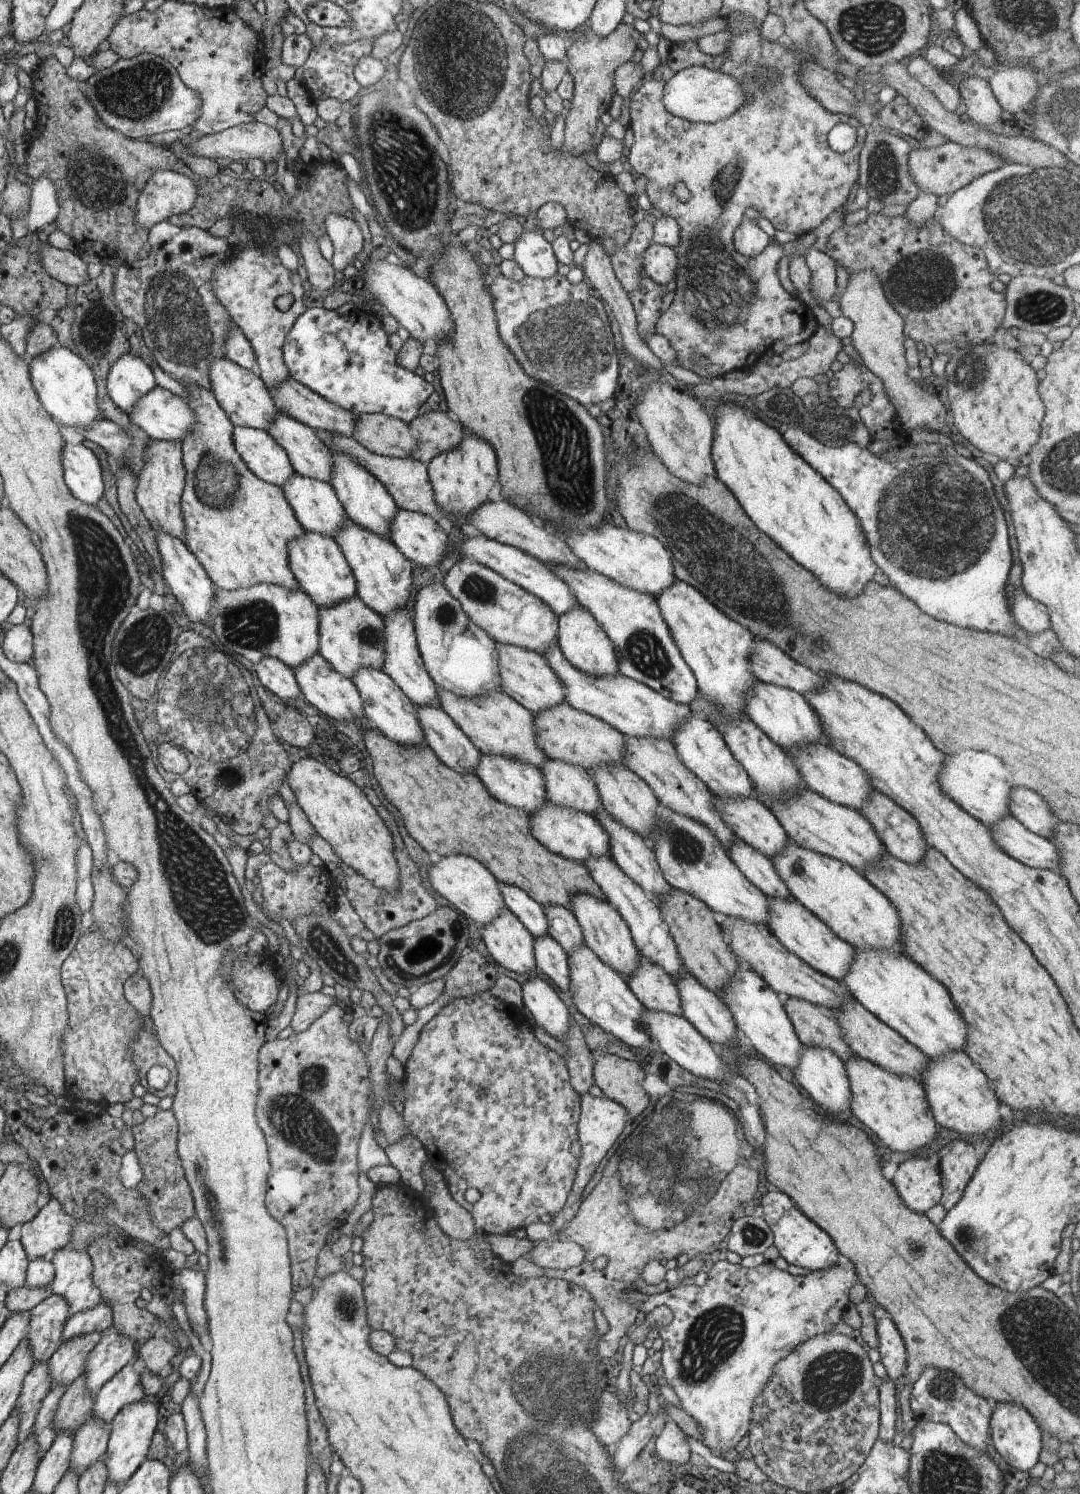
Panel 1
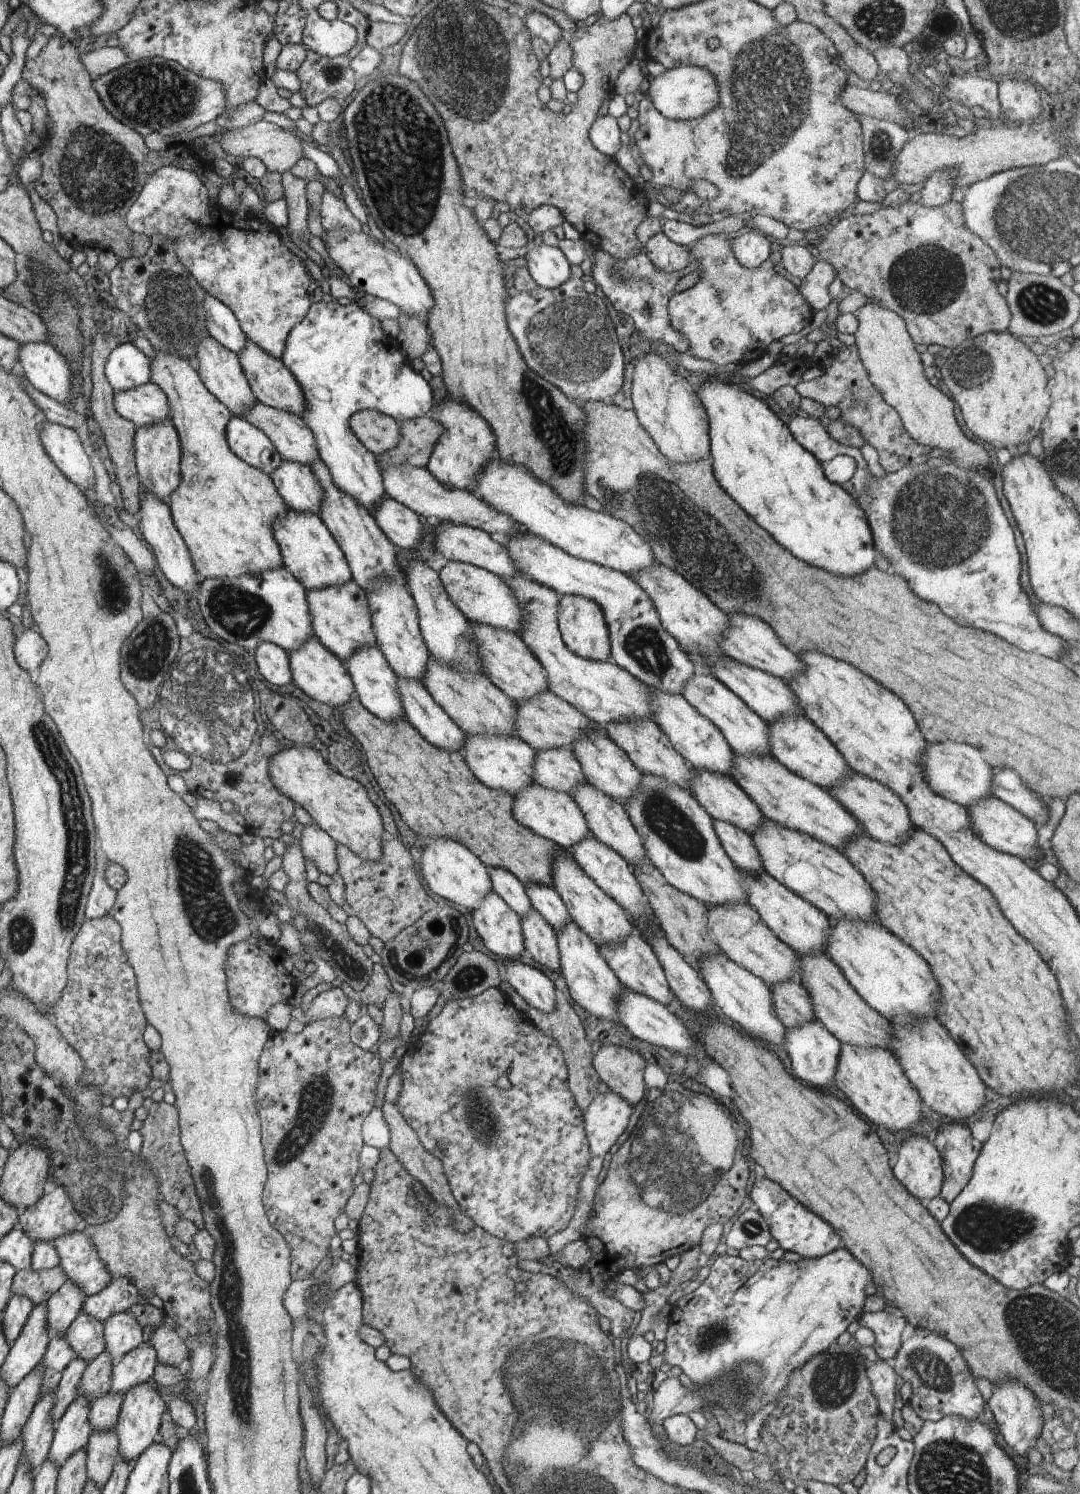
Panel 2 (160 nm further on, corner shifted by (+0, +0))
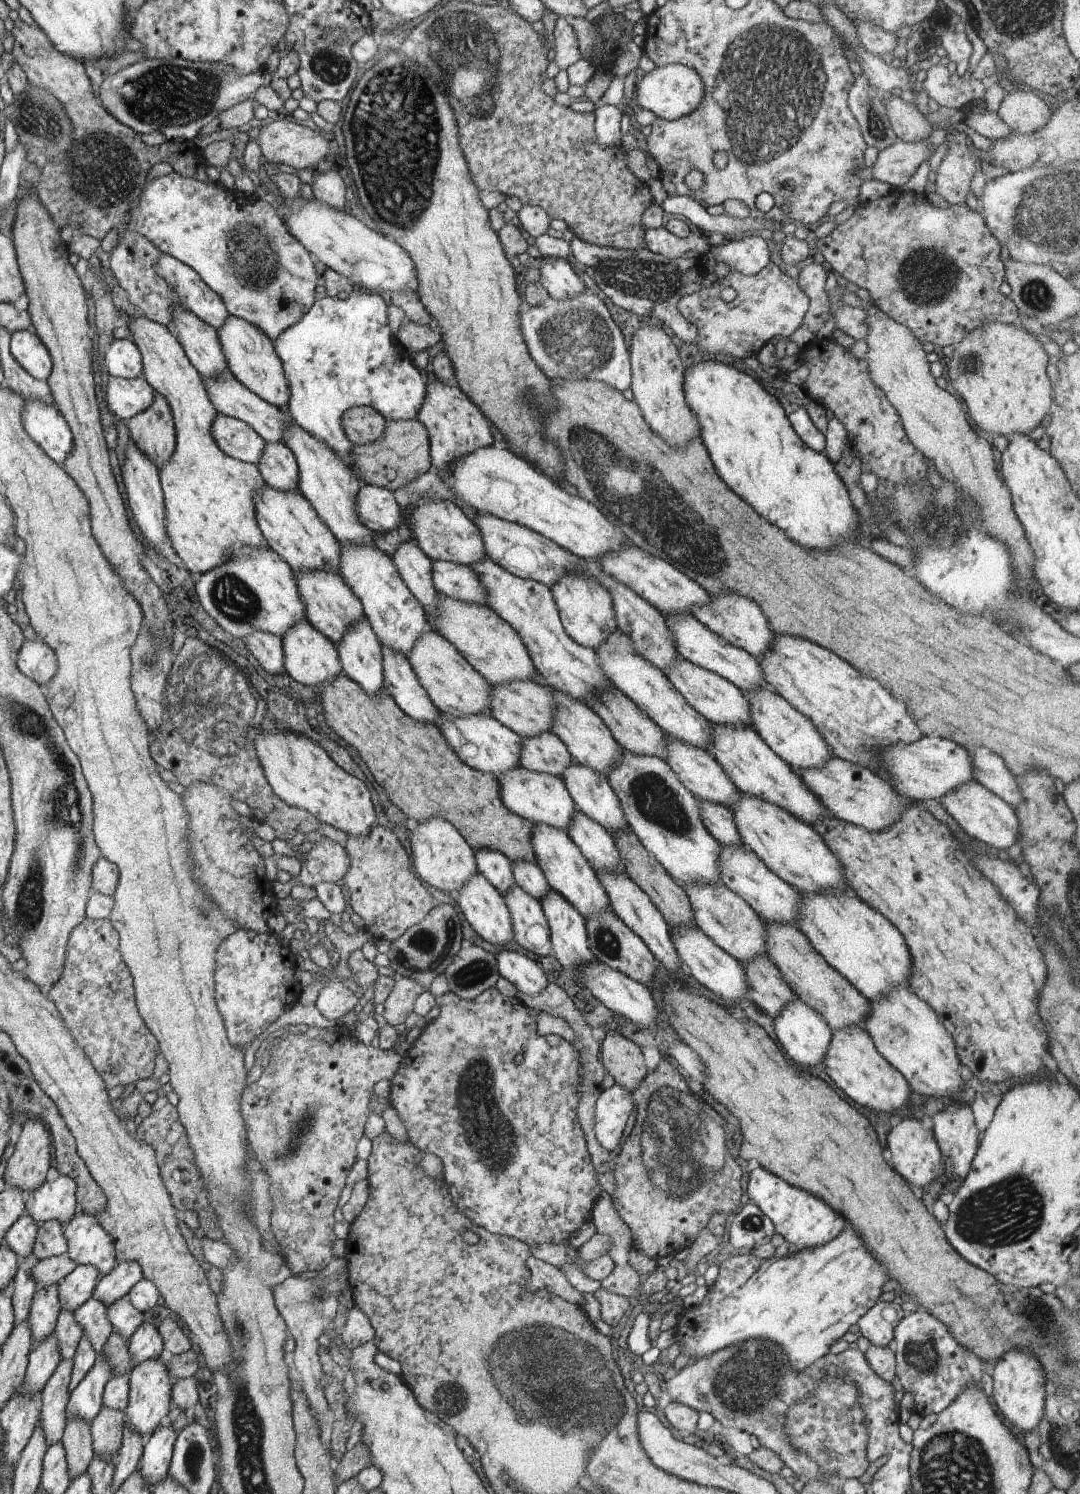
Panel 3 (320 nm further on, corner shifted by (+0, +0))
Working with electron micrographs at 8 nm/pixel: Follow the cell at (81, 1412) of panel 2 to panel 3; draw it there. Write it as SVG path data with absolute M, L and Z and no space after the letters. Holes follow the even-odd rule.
M102 1352L97 1353L94 1366L84 1380L71 1392L67 1404L67 1420L82 1417L89 1423L98 1414L103 1405L103 1390L113 1377L113 1368Z

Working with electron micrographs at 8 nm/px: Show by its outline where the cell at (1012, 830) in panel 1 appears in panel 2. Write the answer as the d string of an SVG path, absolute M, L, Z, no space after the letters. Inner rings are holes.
M986 797L978 800L971 807L967 808L968 814L973 822L973 831L980 837L980 840L1000 852L1018 857L1023 861L1026 858L1031 861L1042 862L1042 847L1036 846L1036 833L1039 829L1036 824L1026 816L1020 814L1015 808L1008 803L1000 800L998 797Z

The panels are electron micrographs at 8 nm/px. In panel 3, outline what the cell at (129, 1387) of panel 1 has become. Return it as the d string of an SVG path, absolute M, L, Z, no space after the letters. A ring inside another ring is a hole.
M143 1321L129 1340L129 1351L135 1366L146 1359L160 1357L164 1349L163 1338L153 1323Z

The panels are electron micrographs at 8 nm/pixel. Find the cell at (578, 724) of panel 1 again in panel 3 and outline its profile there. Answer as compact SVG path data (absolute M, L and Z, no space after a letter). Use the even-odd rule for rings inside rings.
M530 679L511 680L510 682L490 685L490 713L498 722L519 734L522 738L533 737L551 731L555 715L555 702L550 691Z

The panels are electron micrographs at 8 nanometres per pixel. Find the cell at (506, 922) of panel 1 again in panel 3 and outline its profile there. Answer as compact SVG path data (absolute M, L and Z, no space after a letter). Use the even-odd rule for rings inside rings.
M474 873L458 890L450 892L458 906L462 909L470 926L490 944L502 944L505 947L512 946L513 922L504 896L496 890L495 886L482 874Z

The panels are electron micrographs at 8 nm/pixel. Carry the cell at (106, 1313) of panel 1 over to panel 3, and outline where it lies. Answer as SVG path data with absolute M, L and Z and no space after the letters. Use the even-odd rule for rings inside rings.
M122 1261L113 1271L99 1279L94 1297L110 1306L115 1300L126 1296L144 1278L139 1262Z

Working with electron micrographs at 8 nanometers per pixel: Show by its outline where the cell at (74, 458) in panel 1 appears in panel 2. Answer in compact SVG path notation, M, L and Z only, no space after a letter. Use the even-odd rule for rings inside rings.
M46 420L39 435L54 464L79 489L94 488L95 476L90 458L74 429Z

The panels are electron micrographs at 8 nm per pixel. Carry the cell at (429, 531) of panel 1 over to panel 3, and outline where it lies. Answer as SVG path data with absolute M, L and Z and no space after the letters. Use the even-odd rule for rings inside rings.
M361 485L357 492L357 515L366 528L384 534L402 522L402 510L392 491L378 485Z

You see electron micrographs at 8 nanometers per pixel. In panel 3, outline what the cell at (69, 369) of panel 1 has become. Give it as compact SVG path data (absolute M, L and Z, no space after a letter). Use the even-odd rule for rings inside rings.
M33 329L11 334L12 356L39 382L48 380L53 370L53 357Z

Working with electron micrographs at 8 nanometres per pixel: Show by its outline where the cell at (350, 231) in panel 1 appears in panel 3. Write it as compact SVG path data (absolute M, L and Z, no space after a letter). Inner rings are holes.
M335 166L327 172L316 173L313 176L312 188L314 197L329 204L337 211L343 211L347 202L346 197L344 197L346 187L344 175L341 175Z

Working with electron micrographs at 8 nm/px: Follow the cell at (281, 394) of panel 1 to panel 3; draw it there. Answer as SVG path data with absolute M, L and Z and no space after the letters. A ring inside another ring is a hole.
M228 315L224 324L219 328L222 352L225 353L227 368L246 388L254 391L259 397L277 405L279 409L286 408L289 403L289 381L285 376L284 362L277 355L273 340L261 328L242 317Z

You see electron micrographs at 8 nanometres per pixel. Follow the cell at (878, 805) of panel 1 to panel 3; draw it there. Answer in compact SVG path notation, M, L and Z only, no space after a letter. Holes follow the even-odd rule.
M830 757L819 767L796 769L794 772L830 814L869 831L887 829L908 805L907 800L900 797L891 784L876 772L838 757Z

